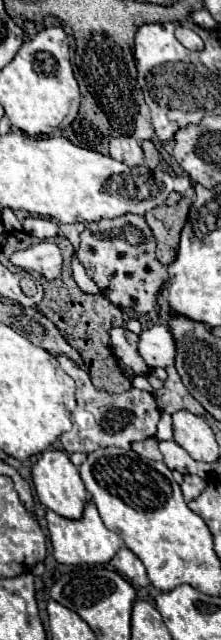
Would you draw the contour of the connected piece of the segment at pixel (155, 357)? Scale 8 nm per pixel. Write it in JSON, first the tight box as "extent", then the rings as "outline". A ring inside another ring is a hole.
{"extent":[139,324,177,368],"outline":[[[155,324],[141,332],[139,354],[145,358],[149,368],[165,368],[175,364],[177,344],[167,324]]]}

